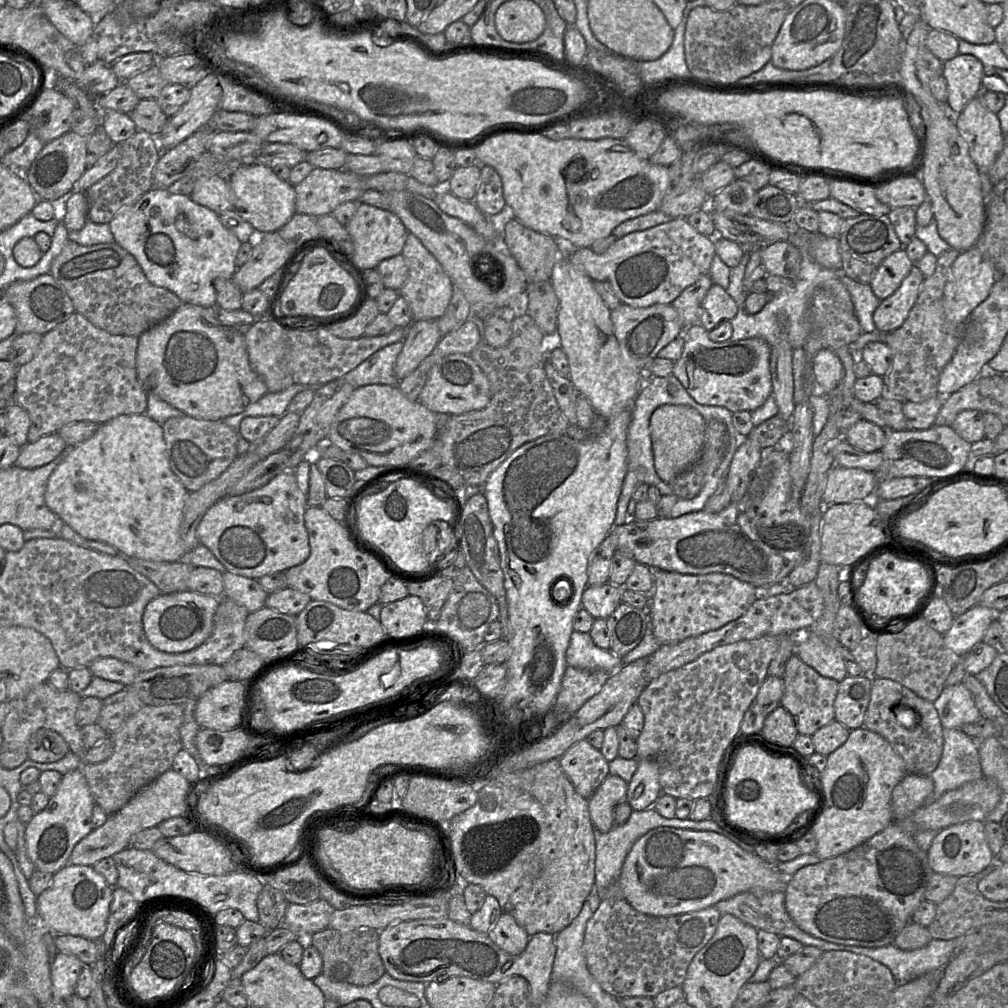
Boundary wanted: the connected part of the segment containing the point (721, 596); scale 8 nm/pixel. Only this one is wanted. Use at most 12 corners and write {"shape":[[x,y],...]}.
{"shape":[[654,570],[661,646],[742,616],[760,590],[729,574]]}

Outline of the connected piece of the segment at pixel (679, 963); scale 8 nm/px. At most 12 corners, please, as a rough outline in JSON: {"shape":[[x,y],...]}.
{"shape":[[603,899],[587,968],[616,999],[681,986],[714,906],[673,916]]}

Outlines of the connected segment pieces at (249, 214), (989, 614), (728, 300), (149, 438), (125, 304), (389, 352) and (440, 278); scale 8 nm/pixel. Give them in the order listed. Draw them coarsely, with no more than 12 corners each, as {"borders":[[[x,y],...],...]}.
{"borders":[[[241,165],[232,208],[260,232],[296,213],[294,185],[268,165]],[[977,604],[954,617],[943,635],[963,657],[982,642],[1000,612]],[[712,284],[702,300],[699,323],[709,331],[731,320],[739,305]],[[162,424],[70,447],[47,507],[124,557],[185,560]],[[68,239],[49,274],[76,312],[139,337],[183,304],[116,242]],[[404,339],[381,348],[342,379],[355,388],[397,386]],[[412,233],[401,253],[409,275],[399,294],[414,321],[438,319],[453,283]]]}

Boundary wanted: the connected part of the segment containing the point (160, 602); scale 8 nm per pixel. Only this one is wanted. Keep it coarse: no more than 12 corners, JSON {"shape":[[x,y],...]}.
{"shape":[[160,593],[145,607],[150,644],[190,651],[210,635],[220,599]]}

